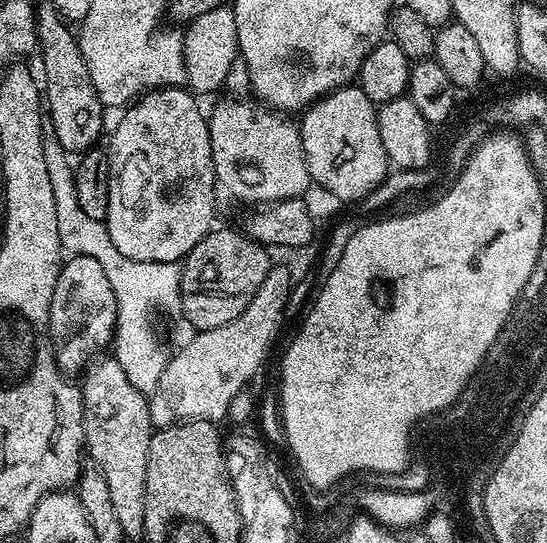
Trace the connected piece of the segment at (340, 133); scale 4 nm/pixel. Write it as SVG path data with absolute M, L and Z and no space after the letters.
M347 84L334 93L327 94L326 97L318 99L313 106L307 106L301 118L302 151L311 183L315 187L323 186L332 197L339 198L342 202L357 203L385 181L388 175L388 163L384 144L380 144L378 111L375 102L368 100L361 86Z

